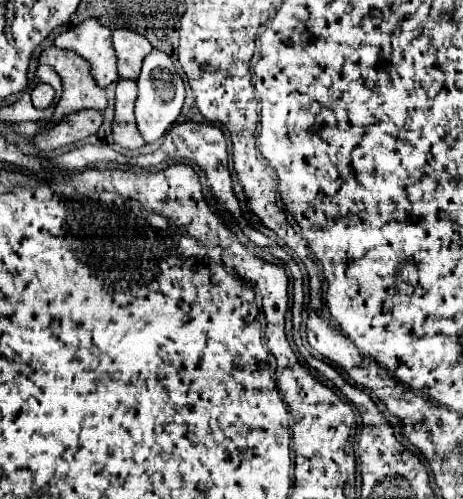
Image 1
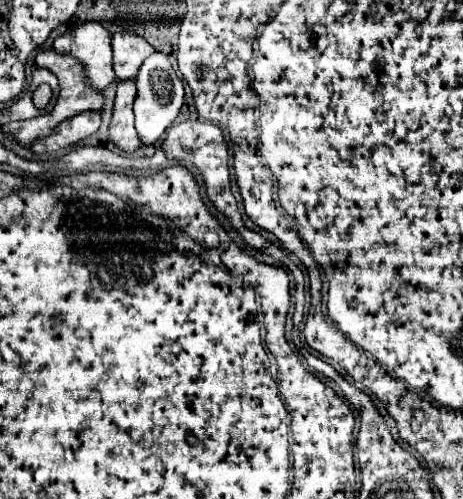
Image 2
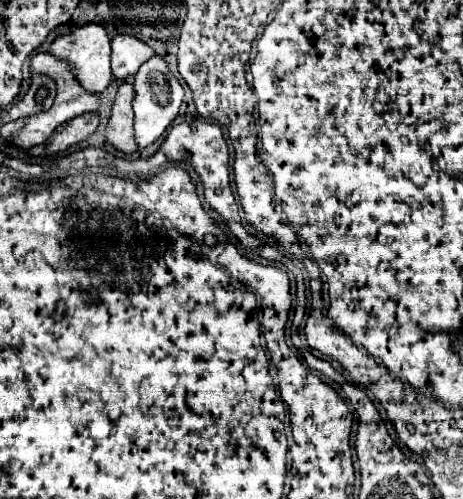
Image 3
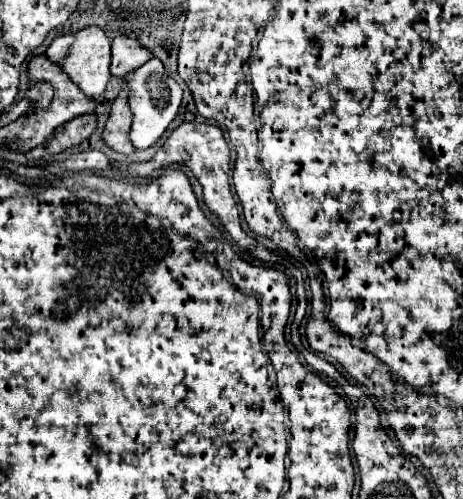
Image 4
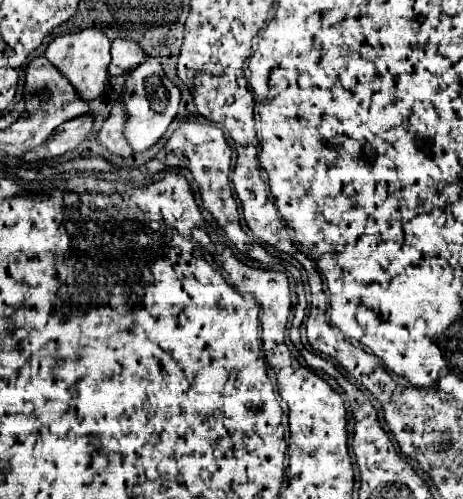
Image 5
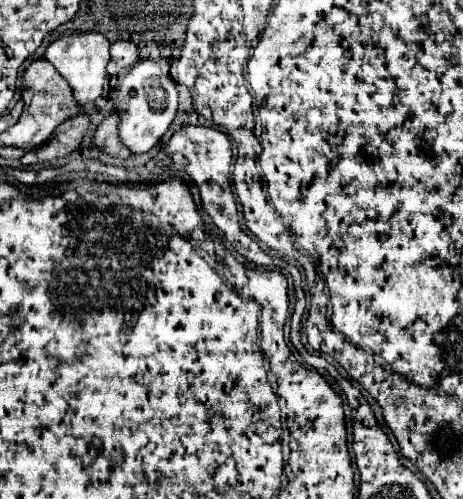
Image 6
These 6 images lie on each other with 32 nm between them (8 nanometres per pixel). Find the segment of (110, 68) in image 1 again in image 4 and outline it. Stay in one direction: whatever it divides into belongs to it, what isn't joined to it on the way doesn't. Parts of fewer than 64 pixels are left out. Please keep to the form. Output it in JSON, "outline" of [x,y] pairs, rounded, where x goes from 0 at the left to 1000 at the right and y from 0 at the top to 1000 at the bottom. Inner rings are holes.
{"outline":[[[186,52],[168,64],[143,68],[143,72],[125,72],[108,96],[99,100],[104,116],[125,124],[138,144],[168,168],[173,180],[181,180],[181,188],[190,192],[212,192],[229,180],[229,168],[238,160],[238,76],[225,68],[220,56],[212,52]]]}

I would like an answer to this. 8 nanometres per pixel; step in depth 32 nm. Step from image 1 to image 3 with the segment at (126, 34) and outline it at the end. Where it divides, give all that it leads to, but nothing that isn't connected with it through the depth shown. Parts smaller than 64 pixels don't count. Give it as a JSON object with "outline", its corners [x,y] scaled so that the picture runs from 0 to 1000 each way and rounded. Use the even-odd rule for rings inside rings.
{"outline":[[[255,68],[242,76],[242,148],[255,160],[285,156],[294,136],[302,136],[302,128],[311,128],[328,108],[333,100],[302,76]]]}

